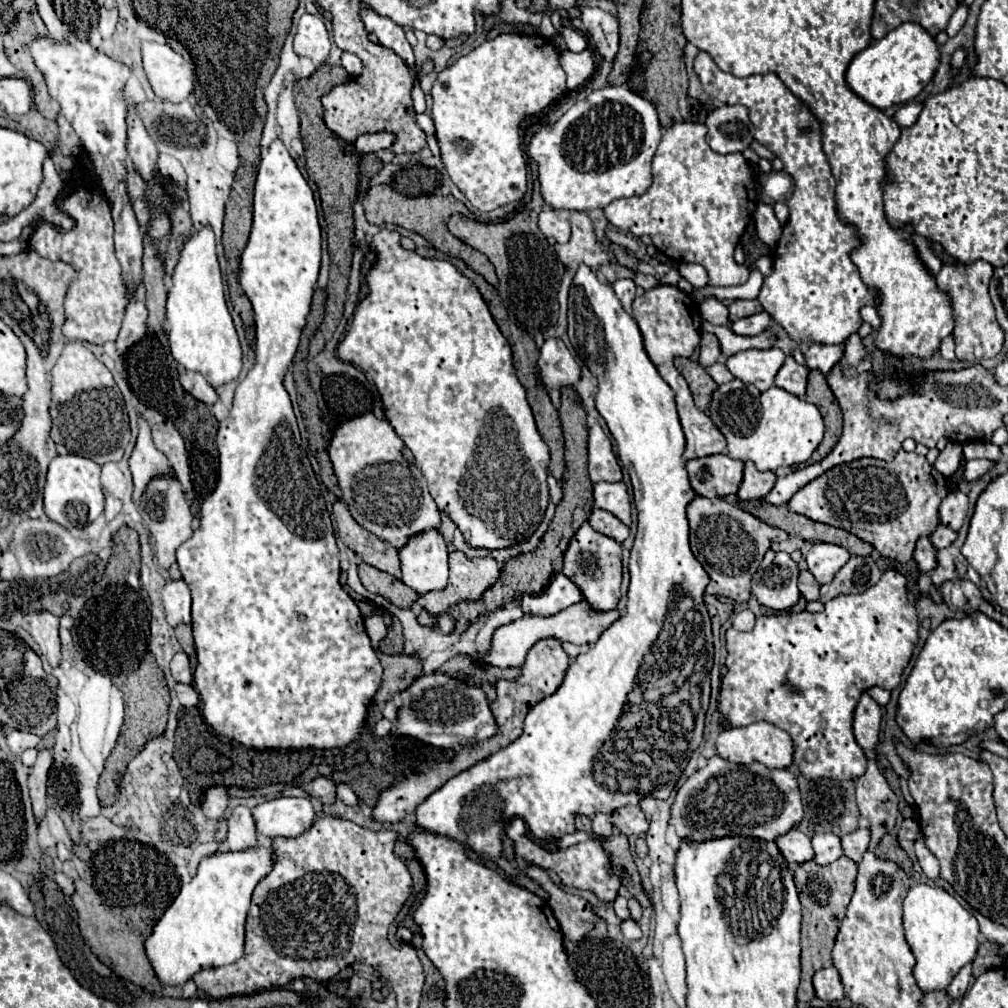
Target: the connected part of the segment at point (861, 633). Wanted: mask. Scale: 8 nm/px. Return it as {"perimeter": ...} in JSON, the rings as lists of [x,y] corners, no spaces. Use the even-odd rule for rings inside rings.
{"perimeter":[[[888,569],[884,571],[882,579],[878,581],[878,585],[874,587],[868,587],[864,593],[858,593],[858,595],[838,595],[834,597],[832,601],[828,601],[824,605],[824,611],[820,613],[808,613],[808,611],[802,611],[802,613],[778,613],[778,615],[760,615],[756,617],[756,627],[748,633],[742,633],[742,631],[736,631],[734,627],[730,627],[726,631],[726,649],[728,649],[728,655],[726,655],[726,667],[728,667],[728,673],[722,677],[722,685],[720,685],[720,699],[718,699],[718,711],[730,721],[732,727],[740,727],[740,725],[750,725],[750,723],[756,723],[756,721],[768,721],[780,729],[784,729],[792,743],[794,743],[794,765],[800,769],[800,773],[808,779],[808,781],[814,781],[814,779],[822,779],[822,777],[828,777],[828,779],[836,779],[836,781],[842,781],[842,779],[858,779],[860,775],[864,775],[864,769],[866,769],[866,755],[864,751],[860,749],[860,745],[856,745],[856,739],[854,739],[854,733],[852,733],[852,717],[854,717],[854,709],[856,709],[856,703],[860,699],[862,693],[866,693],[870,687],[882,687],[886,691],[892,691],[894,687],[900,685],[900,677],[902,677],[902,671],[904,667],[908,665],[912,653],[914,653],[914,647],[918,643],[918,615],[916,615],[916,607],[908,601],[908,593],[906,593],[906,577],[900,575],[898,571],[894,569]],[[806,749],[814,749],[818,759],[814,763],[808,763],[804,759],[804,751]]]}

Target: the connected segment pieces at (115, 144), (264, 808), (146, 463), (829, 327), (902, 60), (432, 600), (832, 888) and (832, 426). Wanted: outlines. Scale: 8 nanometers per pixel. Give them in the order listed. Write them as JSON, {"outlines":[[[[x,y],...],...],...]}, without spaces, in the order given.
{"outlines":[[[[72,35],[74,43],[58,43],[54,39],[36,39],[30,43],[30,53],[36,67],[42,71],[50,95],[60,103],[62,115],[70,121],[84,151],[92,157],[98,187],[112,207],[114,219],[114,243],[116,257],[122,265],[122,281],[126,285],[126,297],[130,299],[142,279],[142,231],[136,221],[132,199],[126,189],[128,173],[128,149],[126,149],[126,113],[128,107],[122,99],[122,87],[130,77],[130,69],[96,51],[88,41],[80,41]]],[[[278,797],[252,809],[258,833],[264,837],[298,837],[316,817],[308,797]]],[[[138,413],[138,427],[140,427],[138,439],[136,439],[136,445],[128,459],[128,467],[134,477],[134,495],[132,495],[134,503],[140,501],[144,489],[148,487],[148,483],[152,479],[174,477],[174,469],[172,469],[168,457],[156,449],[156,445],[152,441],[150,425],[140,413]]],[[[700,51],[694,59],[694,71],[702,83],[702,89],[726,103],[726,105],[744,105],[748,107],[748,117],[752,125],[756,127],[756,139],[768,147],[776,157],[782,159],[784,171],[792,175],[794,179],[794,193],[786,199],[786,205],[790,209],[790,219],[784,225],[782,237],[776,245],[776,259],[772,273],[764,279],[762,291],[758,295],[758,301],[762,303],[764,311],[772,315],[772,319],[784,327],[784,331],[794,339],[796,343],[844,343],[854,331],[860,329],[862,317],[860,309],[864,305],[876,305],[880,295],[872,287],[864,285],[860,279],[858,267],[852,263],[850,255],[854,249],[860,247],[860,233],[854,225],[844,223],[838,217],[836,211],[836,199],[834,199],[834,187],[836,181],[830,173],[828,159],[822,151],[822,125],[810,111],[810,107],[800,101],[782,81],[776,73],[764,73],[764,75],[752,75],[746,79],[738,79],[726,71],[722,71],[712,57],[706,51]]],[[[902,23],[886,37],[872,41],[852,59],[846,71],[846,83],[860,99],[884,111],[892,105],[912,101],[934,77],[938,59],[940,53],[934,37],[928,37],[928,33],[924,33],[924,29],[920,29],[916,23]]],[[[452,549],[448,553],[448,565],[450,565],[450,577],[448,585],[444,589],[428,591],[424,595],[418,595],[418,603],[428,609],[430,613],[442,613],[448,611],[456,601],[462,599],[476,599],[496,577],[500,577],[500,569],[492,557],[482,559],[470,559],[462,551]]],[[[838,857],[830,865],[816,865],[814,861],[802,863],[794,873],[794,883],[800,895],[802,903],[802,979],[798,985],[798,1001],[810,1001],[814,999],[814,987],[812,987],[812,973],[816,973],[822,967],[832,967],[832,945],[840,927],[840,921],[844,919],[844,909],[848,907],[848,901],[854,893],[854,881],[856,881],[856,863],[848,857]]],[[[810,371],[810,375],[808,375],[806,401],[814,403],[820,409],[820,413],[824,417],[826,433],[824,433],[824,439],[818,445],[816,453],[808,461],[793,466],[793,470],[802,469],[810,465],[810,463],[816,463],[816,461],[824,459],[834,449],[834,445],[838,443],[838,439],[842,435],[842,411],[840,411],[840,407],[836,403],[836,397],[832,395],[832,391],[830,391],[830,387],[826,383],[826,377],[820,371]]]]}

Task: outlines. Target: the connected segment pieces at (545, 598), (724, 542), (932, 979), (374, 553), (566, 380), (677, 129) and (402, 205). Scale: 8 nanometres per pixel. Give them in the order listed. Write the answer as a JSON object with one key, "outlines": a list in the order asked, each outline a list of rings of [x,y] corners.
{"outlines":[[[[556,573],[550,579],[546,589],[542,589],[536,595],[524,593],[516,605],[528,615],[550,617],[574,603],[580,603],[582,599],[584,597],[580,597],[580,589],[576,589],[576,585],[572,585],[572,581],[568,581],[568,577],[564,577],[562,573]]],[[[696,495],[688,509],[690,523],[690,547],[694,557],[706,569],[710,583],[706,587],[706,595],[724,595],[738,603],[750,597],[750,579],[760,567],[764,553],[774,545],[788,537],[786,531],[774,529],[762,523],[758,517],[742,511],[736,505],[726,503],[724,499],[708,499]]],[[[914,885],[904,899],[902,925],[906,941],[916,959],[912,975],[922,993],[944,991],[954,975],[976,957],[978,949],[978,921],[942,887]]],[[[344,501],[334,503],[334,515],[336,515],[340,539],[344,541],[346,547],[350,547],[356,555],[360,555],[362,561],[400,579],[398,551],[392,545],[388,545],[386,541],[380,541],[374,533],[368,533],[364,527],[360,527],[350,515]]],[[[546,339],[538,359],[540,375],[546,389],[562,389],[564,385],[576,385],[580,379],[580,365],[570,355],[562,339]]],[[[674,123],[668,127],[652,159],[652,185],[648,191],[638,197],[608,203],[604,207],[604,217],[624,233],[630,231],[634,237],[648,235],[654,247],[674,261],[702,265],[708,271],[708,285],[742,285],[748,279],[748,269],[734,261],[734,249],[758,205],[754,173],[740,153],[718,155],[710,149],[704,137],[706,125],[702,123]]],[[[374,185],[368,189],[368,193],[364,195],[364,213],[366,213],[366,219],[370,223],[376,223],[376,225],[382,225],[382,223],[394,223],[394,225],[400,225],[408,231],[416,231],[418,235],[422,235],[424,239],[428,239],[436,249],[444,251],[446,255],[452,255],[452,257],[458,257],[462,259],[464,263],[468,263],[476,273],[480,273],[490,285],[496,285],[498,279],[496,279],[496,273],[494,273],[494,265],[490,263],[490,259],[482,253],[478,253],[476,249],[472,249],[470,245],[462,243],[458,237],[454,237],[446,223],[448,223],[448,217],[452,213],[466,213],[468,207],[454,199],[452,195],[422,195],[422,197],[404,197],[400,193],[396,193],[390,185]]]]}

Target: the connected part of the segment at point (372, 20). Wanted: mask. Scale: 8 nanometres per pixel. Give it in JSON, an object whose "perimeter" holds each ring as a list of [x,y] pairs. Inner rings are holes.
{"perimeter":[[[360,5],[360,9],[362,9],[360,17],[366,23],[366,31],[374,33],[378,37],[380,45],[390,47],[398,57],[402,57],[412,67],[414,65],[414,53],[412,53],[410,43],[404,37],[404,29],[400,25],[396,25],[394,21],[372,13],[366,5]]]}

